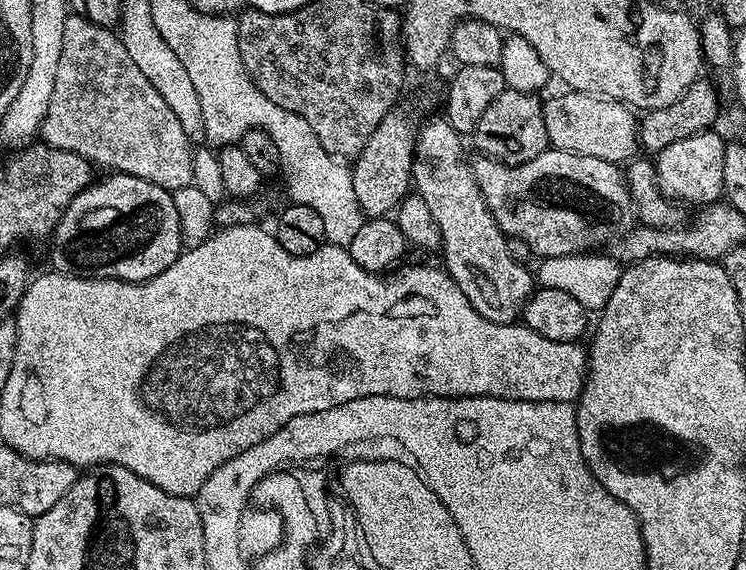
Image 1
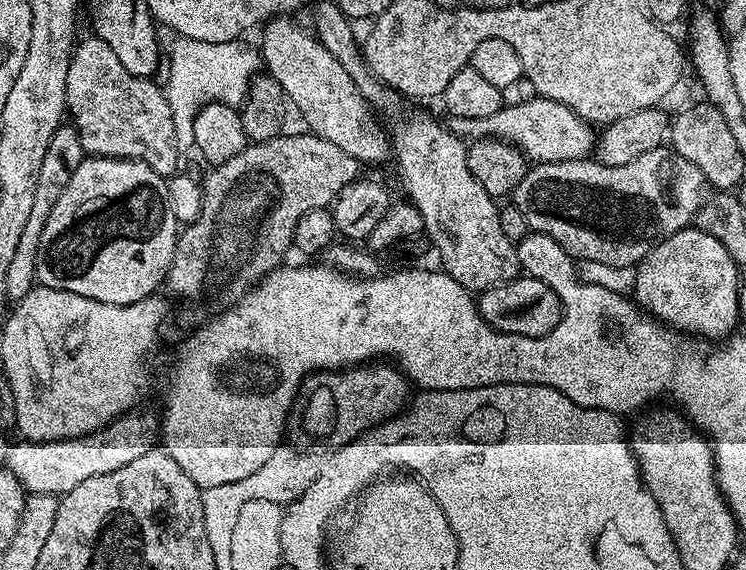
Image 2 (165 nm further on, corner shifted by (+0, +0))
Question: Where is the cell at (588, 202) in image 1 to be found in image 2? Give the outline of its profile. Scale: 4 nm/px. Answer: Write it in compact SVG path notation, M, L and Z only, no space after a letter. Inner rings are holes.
M661 146L642 154L638 158L634 158L634 162L626 162L626 166L606 166L595 158L567 160L566 162L554 162L553 164L536 164L529 167L528 173L522 178L522 182L518 182L518 186L512 191L510 200L511 203L518 206L518 210L522 210L522 215L526 217L526 222L531 231L544 232L550 238L554 238L554 242L558 242L558 246L565 248L569 256L577 261L606 262L606 266L626 266L631 268L639 264L640 259L646 254L650 254L650 250L654 246L658 246L663 240L689 227L695 221L697 213L706 201L704 188L706 189L704 175L702 170L698 170L698 166L694 166L694 162L686 162L686 158L682 158L682 154L673 152L671 147Z

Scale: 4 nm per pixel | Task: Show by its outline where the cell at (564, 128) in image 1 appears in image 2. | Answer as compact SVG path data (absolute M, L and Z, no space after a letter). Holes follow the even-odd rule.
M537 95L531 99L517 99L515 103L516 105L512 105L512 102L505 103L504 107L490 114L490 118L481 120L451 117L446 126L465 142L485 138L504 140L510 145L515 145L529 161L536 164L583 160L593 151L598 139L597 133L592 133L591 126L587 124L589 121L574 114L570 106Z

